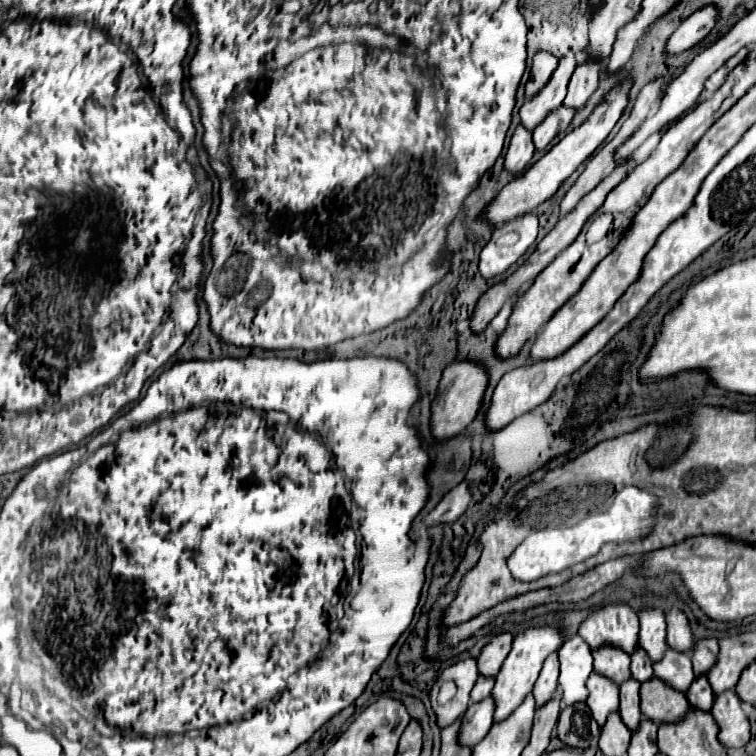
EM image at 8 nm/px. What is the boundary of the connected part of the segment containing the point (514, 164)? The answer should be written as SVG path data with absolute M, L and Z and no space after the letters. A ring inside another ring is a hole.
M517 125L511 143L509 143L509 151L505 155L505 169L509 171L525 171L529 167L529 161L533 157L533 141L531 141L531 131L523 125Z

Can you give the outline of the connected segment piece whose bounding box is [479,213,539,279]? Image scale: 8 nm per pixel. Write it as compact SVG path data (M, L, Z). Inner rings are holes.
M535 213L517 217L493 231L491 241L481 251L479 271L485 279L503 275L537 239L539 221Z

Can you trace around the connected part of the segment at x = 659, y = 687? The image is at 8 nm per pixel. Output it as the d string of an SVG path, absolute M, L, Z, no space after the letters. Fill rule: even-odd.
M651 679L641 685L641 711L655 723L673 723L673 719L681 719L689 711L689 701L685 693L671 689L659 679Z

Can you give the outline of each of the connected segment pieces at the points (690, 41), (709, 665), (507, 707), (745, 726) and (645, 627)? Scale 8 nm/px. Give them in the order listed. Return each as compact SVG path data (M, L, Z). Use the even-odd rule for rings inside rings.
M707 5L691 13L679 25L679 29L671 35L667 43L667 53L683 53L689 47L701 43L711 33L711 29L717 25L717 21L719 21L719 9L715 5Z
M701 639L695 643L691 661L697 677L707 675L713 669L713 663L717 663L717 651L719 651L719 645L715 639Z
M531 627L523 635L515 637L513 649L507 655L507 659L495 679L495 687L493 687L493 701L495 701L493 721L495 723L507 719L523 703L523 699L533 691L533 685L539 677L543 661L547 659L547 655L557 651L561 643L563 643L563 639L561 639L559 629L551 629L551 627Z
M725 691L715 697L711 715L719 725L719 741L725 747L745 747L749 743L749 719L741 709L741 699L735 691Z
M645 609L639 613L641 631L639 631L639 645L649 655L653 663L661 661L667 651L667 623L665 615L659 609Z

